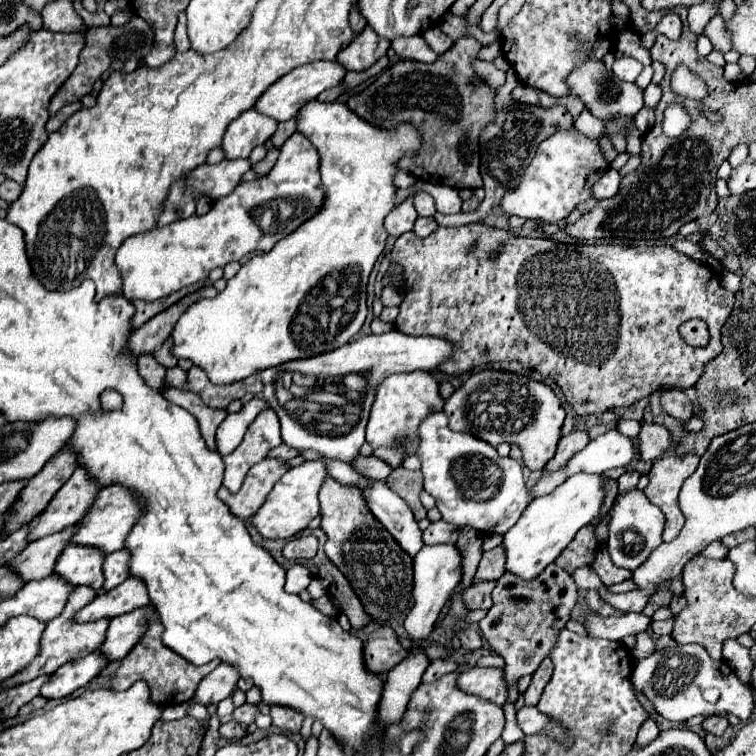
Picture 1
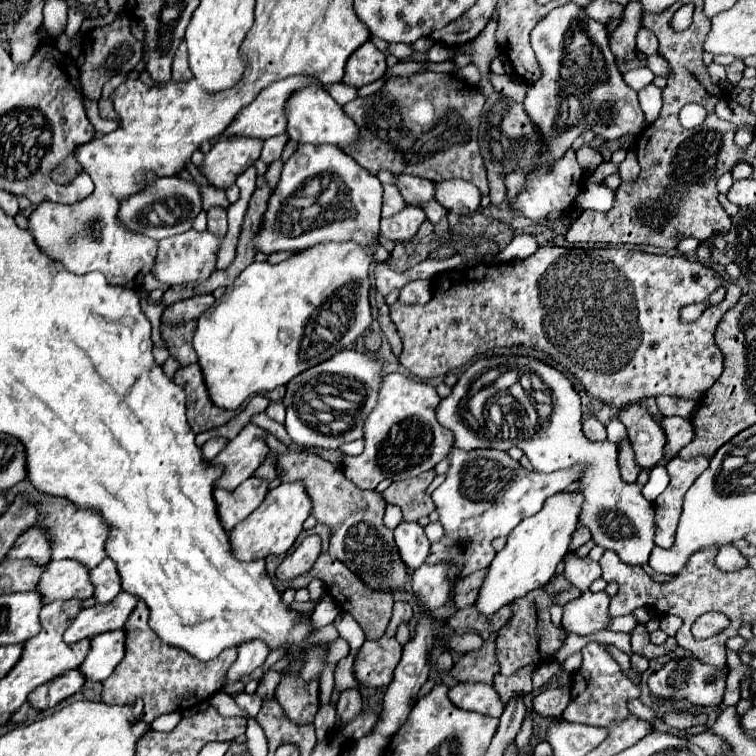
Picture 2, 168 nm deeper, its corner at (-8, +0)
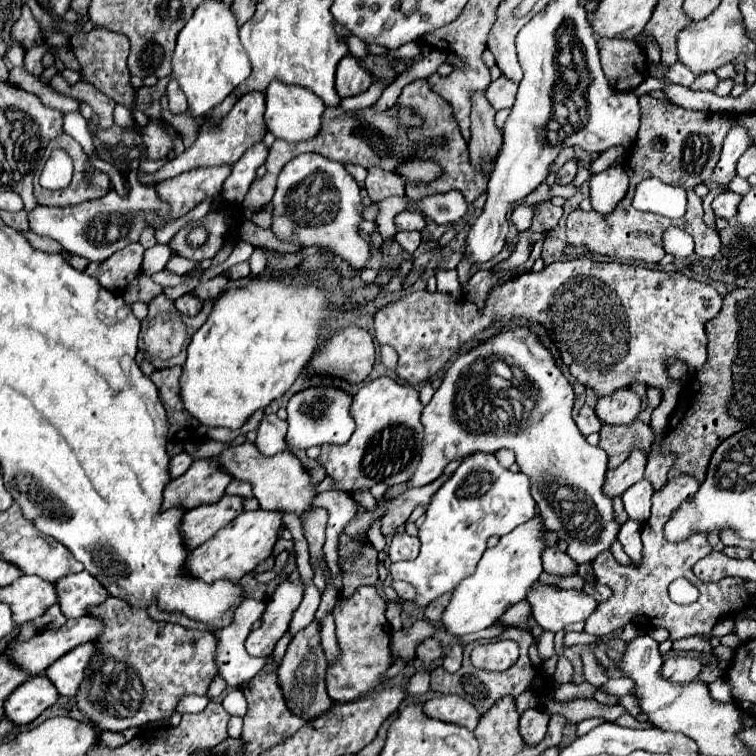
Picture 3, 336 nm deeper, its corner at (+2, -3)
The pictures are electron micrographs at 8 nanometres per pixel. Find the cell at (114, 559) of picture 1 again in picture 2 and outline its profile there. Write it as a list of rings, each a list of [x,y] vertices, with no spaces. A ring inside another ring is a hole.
[[[109,557],[103,559],[95,569],[91,569],[91,581],[95,585],[97,603],[109,603],[121,591],[119,571],[115,569],[115,561],[111,561]]]

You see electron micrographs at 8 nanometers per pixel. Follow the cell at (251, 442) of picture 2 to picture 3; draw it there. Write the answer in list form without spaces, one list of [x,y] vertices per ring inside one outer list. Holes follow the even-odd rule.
[[[213,458],[197,460],[191,464],[191,468],[185,474],[171,480],[165,486],[161,510],[179,508],[179,506],[183,510],[191,510],[207,502],[209,504],[217,502],[225,494],[231,476],[225,474],[219,468],[219,464],[213,462],[215,462]]]

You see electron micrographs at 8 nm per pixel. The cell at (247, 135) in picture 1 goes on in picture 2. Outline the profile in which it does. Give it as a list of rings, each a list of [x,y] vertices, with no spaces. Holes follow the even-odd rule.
[[[219,137],[219,141],[207,151],[203,161],[203,175],[221,189],[235,183],[247,167],[259,159],[263,139],[257,137]]]

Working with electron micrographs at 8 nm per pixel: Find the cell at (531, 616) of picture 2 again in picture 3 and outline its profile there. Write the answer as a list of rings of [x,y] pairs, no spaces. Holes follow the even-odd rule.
[[[495,640],[485,646],[475,646],[471,662],[479,670],[507,670],[519,658],[519,646],[513,640]]]

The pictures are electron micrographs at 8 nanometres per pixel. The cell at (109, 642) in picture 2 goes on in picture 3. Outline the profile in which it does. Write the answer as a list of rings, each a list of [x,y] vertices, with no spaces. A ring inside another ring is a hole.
[[[93,642],[81,644],[73,648],[73,652],[67,652],[65,656],[61,656],[61,660],[53,662],[45,670],[45,676],[51,680],[51,684],[57,688],[61,696],[75,696],[93,650],[95,650]]]

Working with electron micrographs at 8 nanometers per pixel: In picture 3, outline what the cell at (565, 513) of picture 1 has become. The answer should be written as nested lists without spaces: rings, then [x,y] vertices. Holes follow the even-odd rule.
[[[535,516],[529,522],[517,526],[513,532],[505,534],[495,548],[485,550],[481,562],[477,564],[477,570],[457,584],[451,602],[443,612],[441,622],[449,634],[463,636],[469,632],[477,632],[479,628],[487,628],[495,624],[513,604],[525,598],[531,584],[537,582],[539,574],[543,572],[541,566],[541,552],[545,548],[545,542],[541,538],[543,532],[545,532],[543,520]]]

